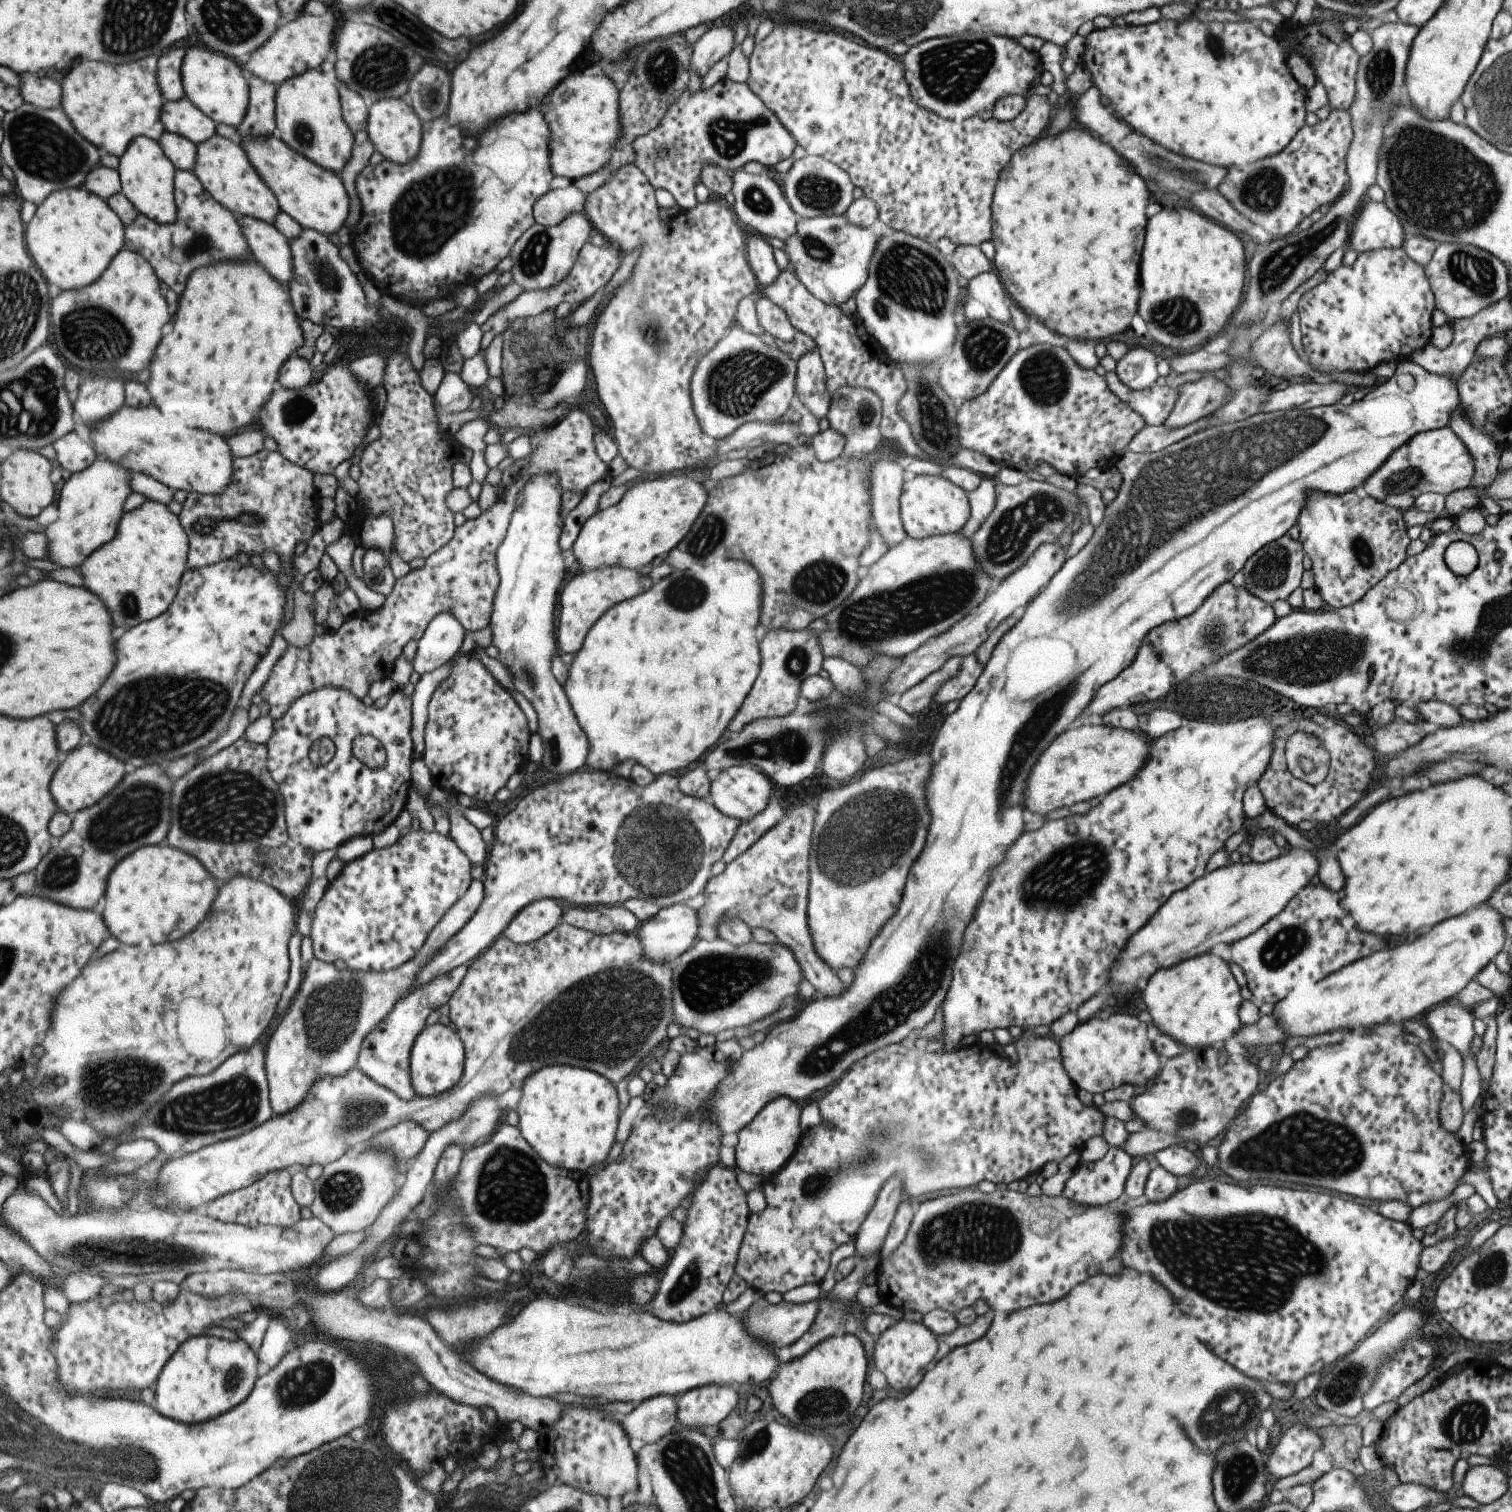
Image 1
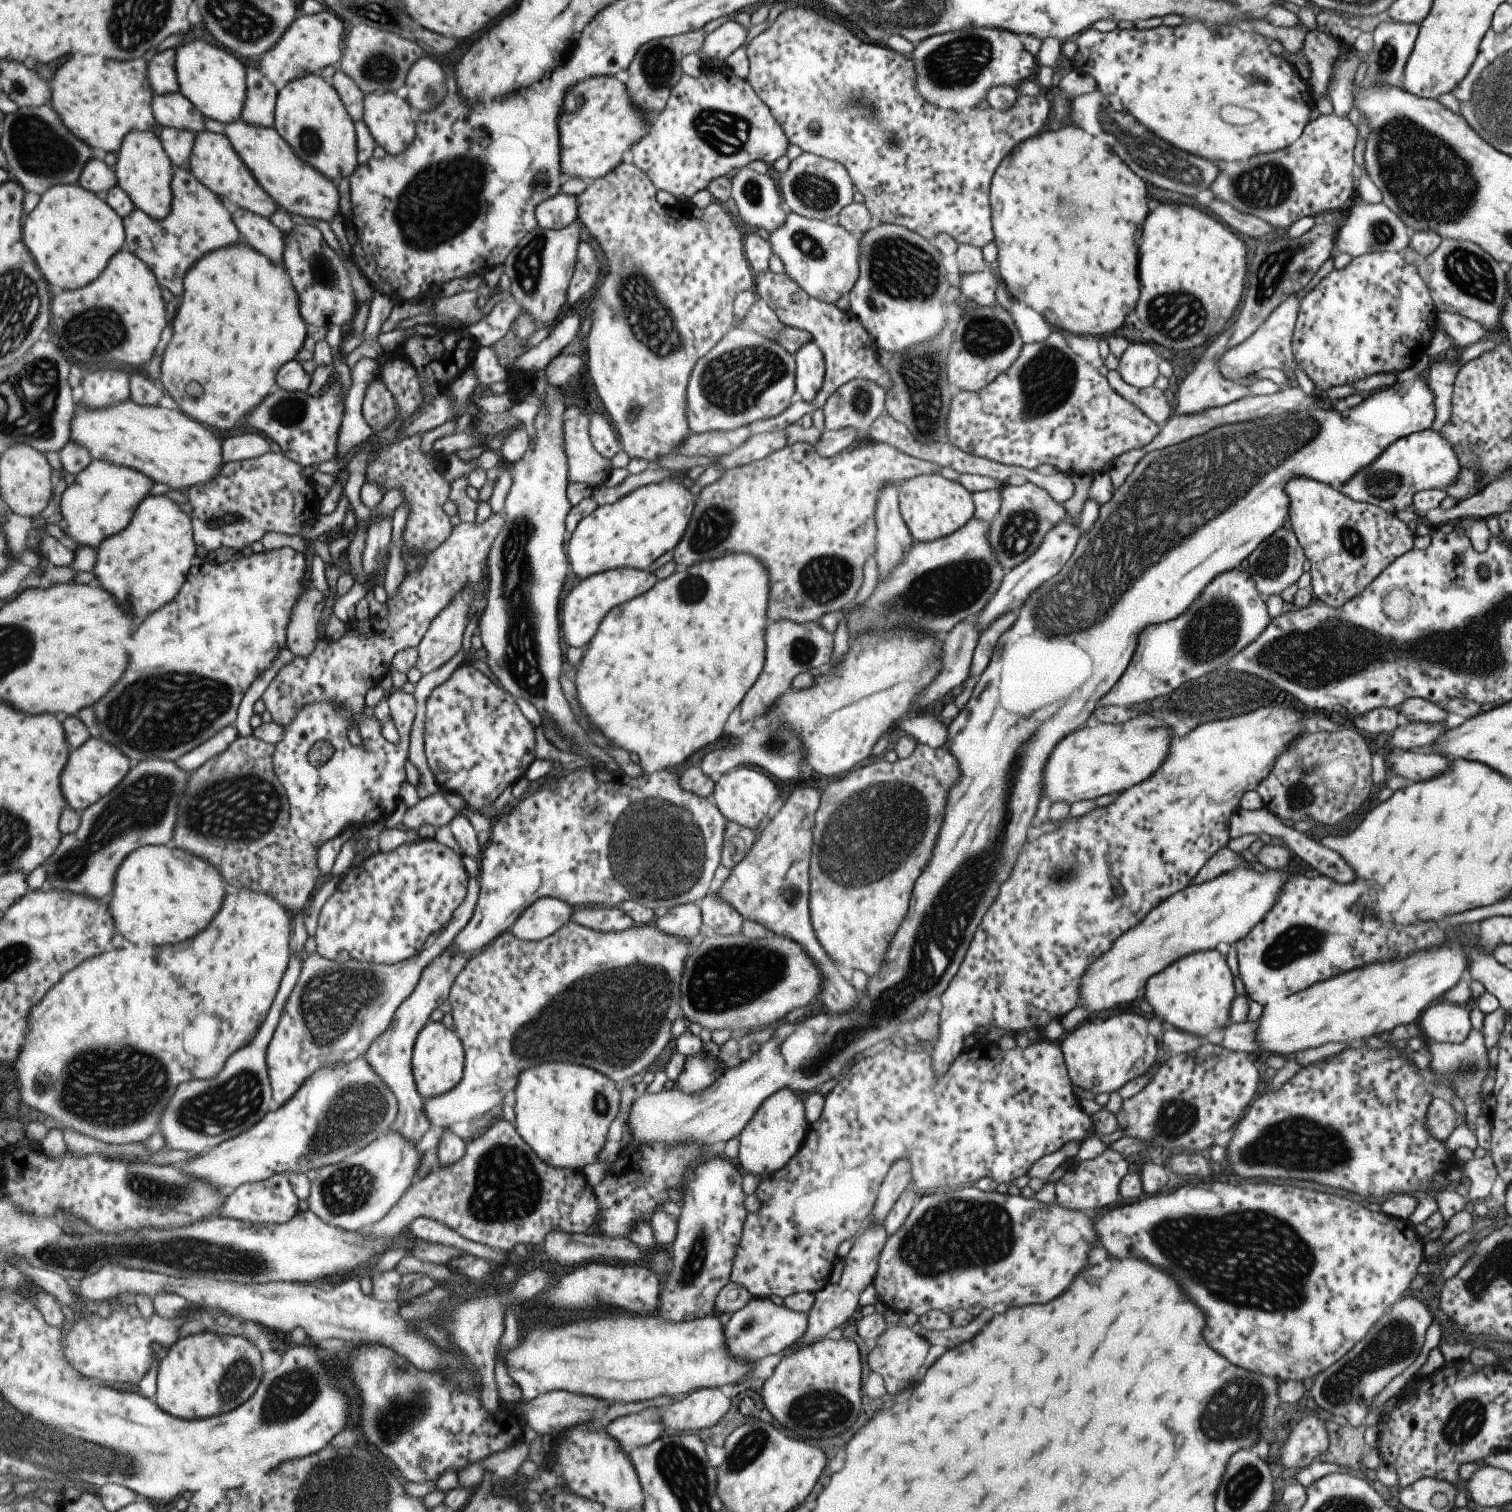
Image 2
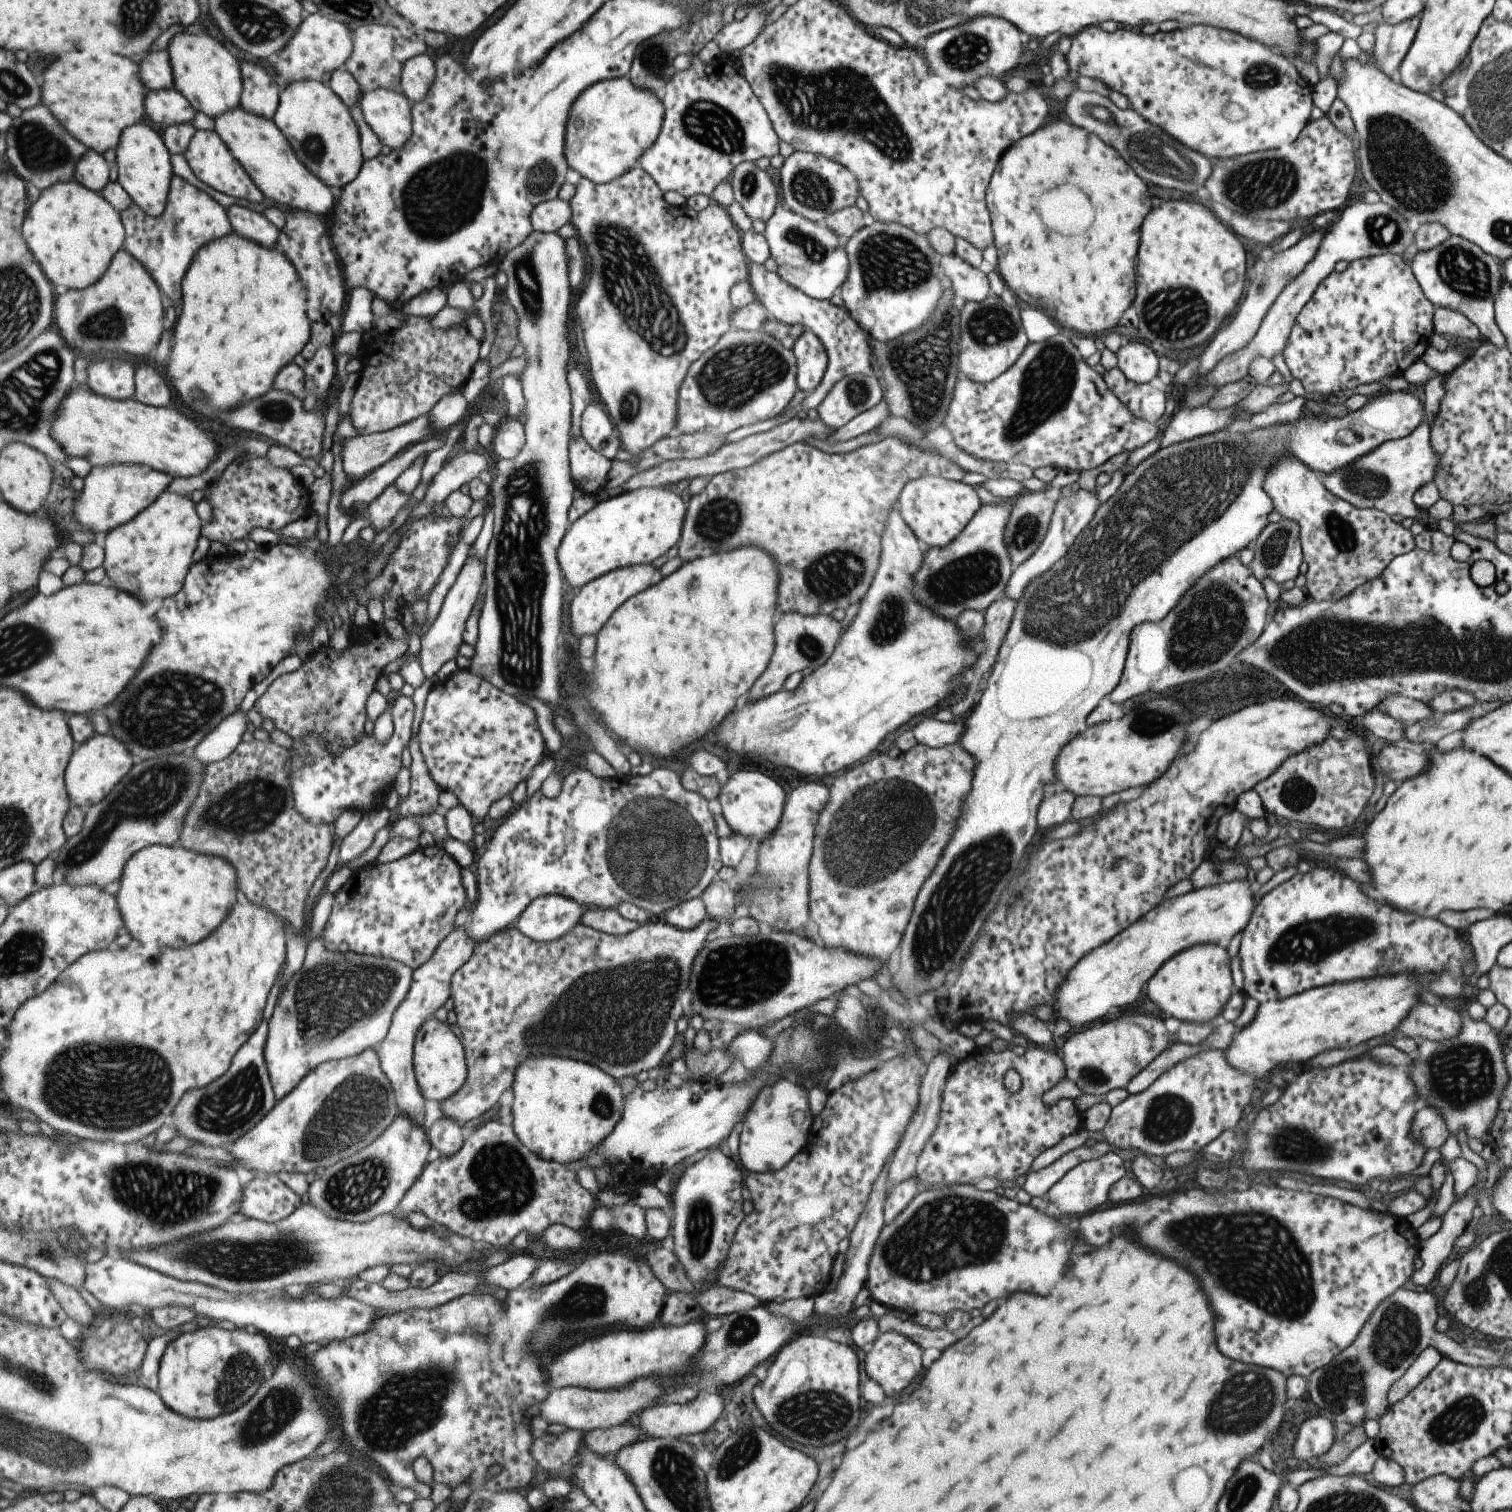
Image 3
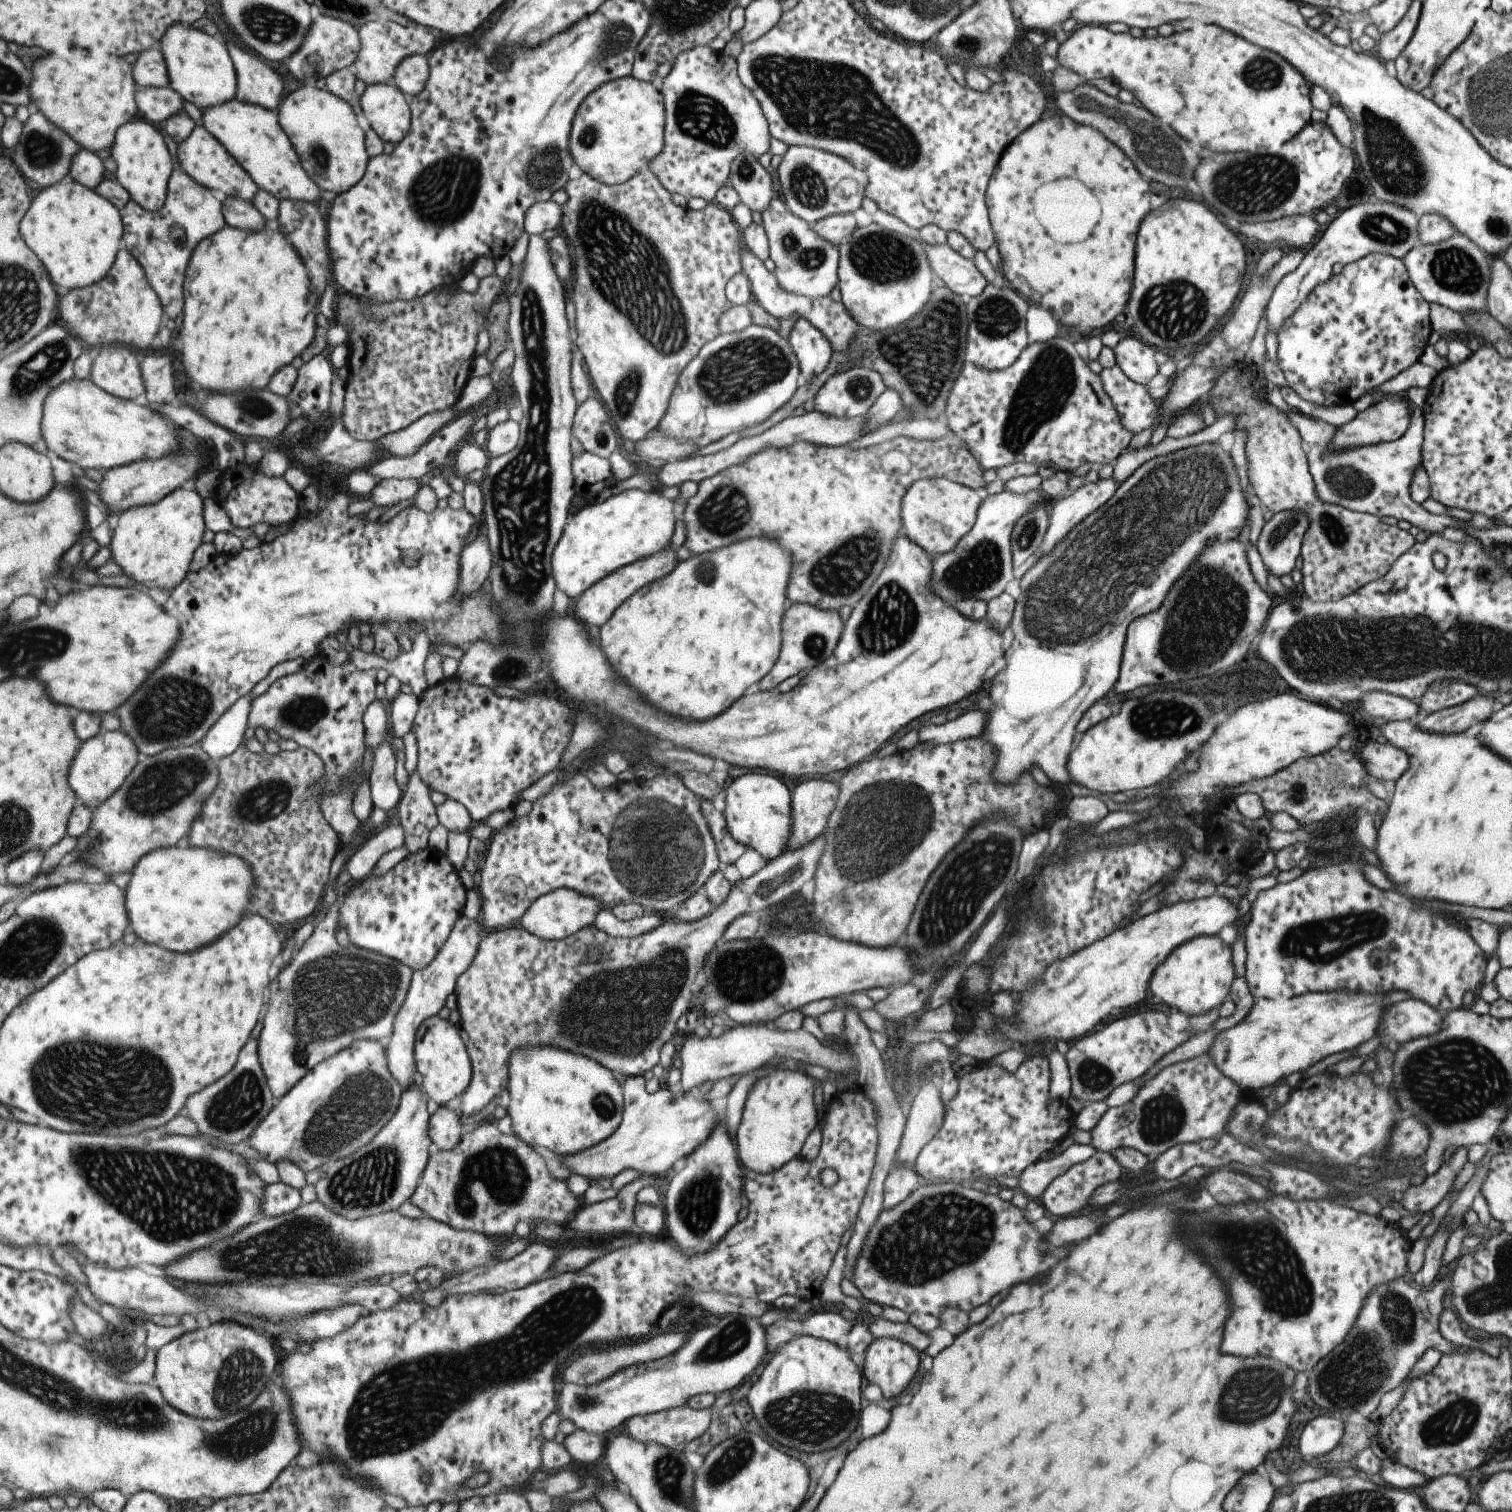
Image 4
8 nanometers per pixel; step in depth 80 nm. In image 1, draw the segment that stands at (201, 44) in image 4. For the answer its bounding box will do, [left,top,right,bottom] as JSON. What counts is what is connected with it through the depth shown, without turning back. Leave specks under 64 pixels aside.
[182,47,250,129]

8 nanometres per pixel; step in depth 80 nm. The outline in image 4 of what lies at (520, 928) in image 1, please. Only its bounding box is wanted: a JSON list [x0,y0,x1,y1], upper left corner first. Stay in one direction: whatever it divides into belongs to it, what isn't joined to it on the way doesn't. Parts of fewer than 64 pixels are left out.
[519,888,603,941]

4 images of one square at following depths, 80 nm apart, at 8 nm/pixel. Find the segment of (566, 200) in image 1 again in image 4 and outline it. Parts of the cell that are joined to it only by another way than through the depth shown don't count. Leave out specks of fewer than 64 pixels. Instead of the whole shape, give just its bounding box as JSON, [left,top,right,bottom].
[523,199,560,235]

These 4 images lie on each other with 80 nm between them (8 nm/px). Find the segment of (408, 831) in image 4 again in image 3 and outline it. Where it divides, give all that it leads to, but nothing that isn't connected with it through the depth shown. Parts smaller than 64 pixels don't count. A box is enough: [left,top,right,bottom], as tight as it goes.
[389,735,439,820]

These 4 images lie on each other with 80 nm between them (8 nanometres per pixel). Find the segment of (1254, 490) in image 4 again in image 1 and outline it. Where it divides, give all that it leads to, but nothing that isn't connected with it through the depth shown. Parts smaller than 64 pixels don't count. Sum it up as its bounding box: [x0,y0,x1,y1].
[1297,489,1409,609]

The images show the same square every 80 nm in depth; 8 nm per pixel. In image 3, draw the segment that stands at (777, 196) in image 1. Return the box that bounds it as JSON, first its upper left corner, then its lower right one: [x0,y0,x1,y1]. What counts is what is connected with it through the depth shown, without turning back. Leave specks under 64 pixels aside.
[728,161,777,222]

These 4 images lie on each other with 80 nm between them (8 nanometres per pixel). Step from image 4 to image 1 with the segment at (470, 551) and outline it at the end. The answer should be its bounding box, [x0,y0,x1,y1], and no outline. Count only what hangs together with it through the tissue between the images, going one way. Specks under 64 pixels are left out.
[412,613,464,676]

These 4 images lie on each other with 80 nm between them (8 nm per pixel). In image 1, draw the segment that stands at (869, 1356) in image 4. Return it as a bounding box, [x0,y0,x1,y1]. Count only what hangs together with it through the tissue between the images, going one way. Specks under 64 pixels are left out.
[871,1319,937,1390]

